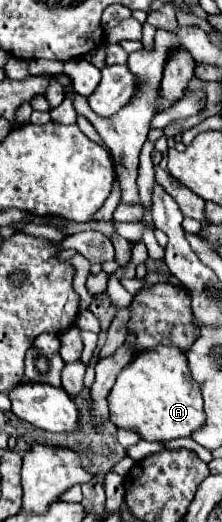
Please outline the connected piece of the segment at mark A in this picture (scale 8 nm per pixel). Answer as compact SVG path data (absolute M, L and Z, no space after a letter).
M173 346L137 352L115 380L109 394L109 410L117 428L133 430L147 442L191 436L205 424L201 388L189 374L185 354Z

